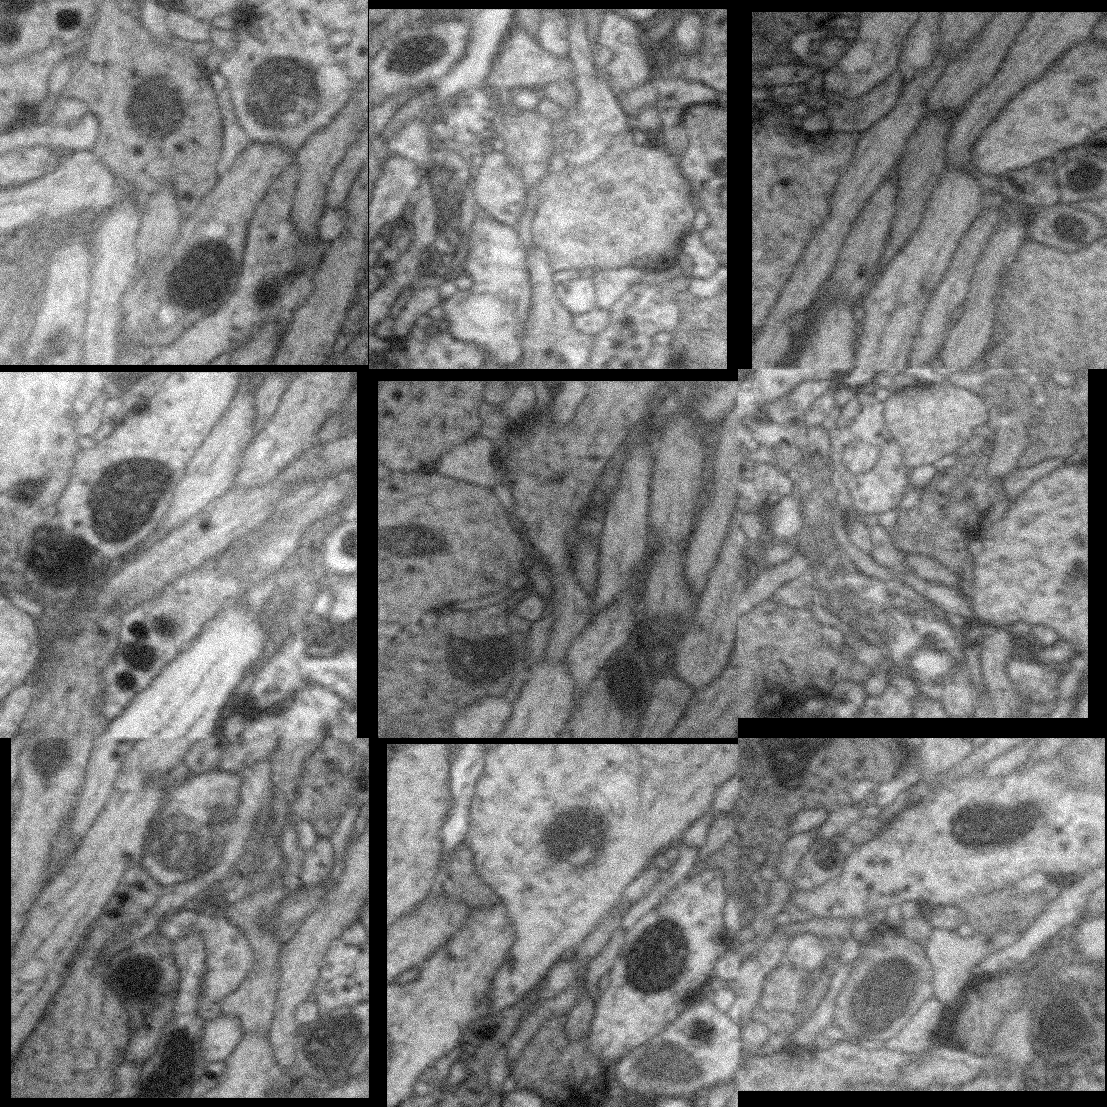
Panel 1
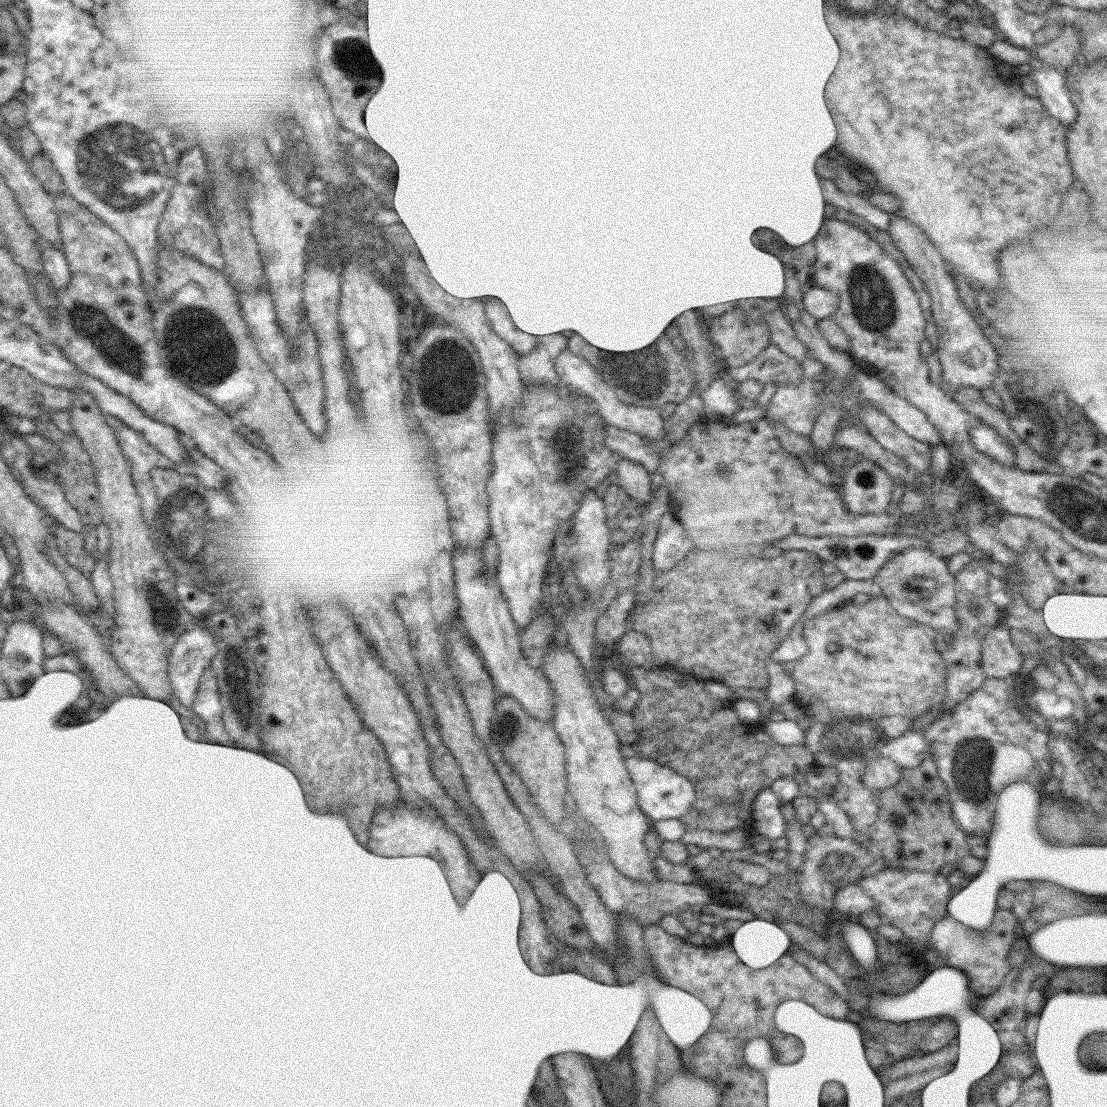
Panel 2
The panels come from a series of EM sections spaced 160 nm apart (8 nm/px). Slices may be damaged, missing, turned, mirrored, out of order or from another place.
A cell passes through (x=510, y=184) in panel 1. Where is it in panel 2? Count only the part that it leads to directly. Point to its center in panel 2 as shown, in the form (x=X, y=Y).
(x=1001, y=659)

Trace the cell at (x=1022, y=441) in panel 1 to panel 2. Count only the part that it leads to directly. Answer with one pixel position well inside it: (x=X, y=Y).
(x=832, y=862)

